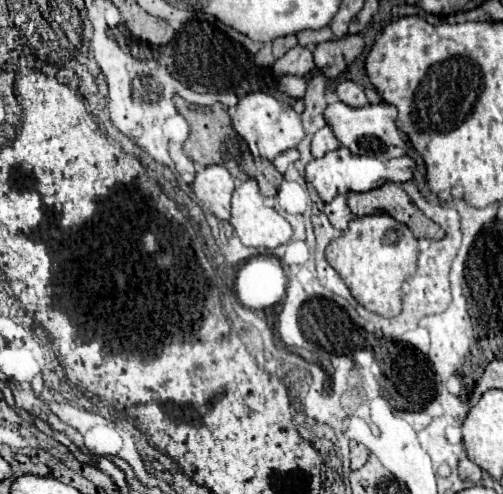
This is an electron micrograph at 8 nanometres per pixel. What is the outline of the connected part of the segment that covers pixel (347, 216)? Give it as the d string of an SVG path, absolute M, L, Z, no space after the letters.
M336 196L332 202L328 202L324 208L324 214L328 216L330 224L338 230L346 230L348 222L354 218L348 204L346 204L346 196Z

